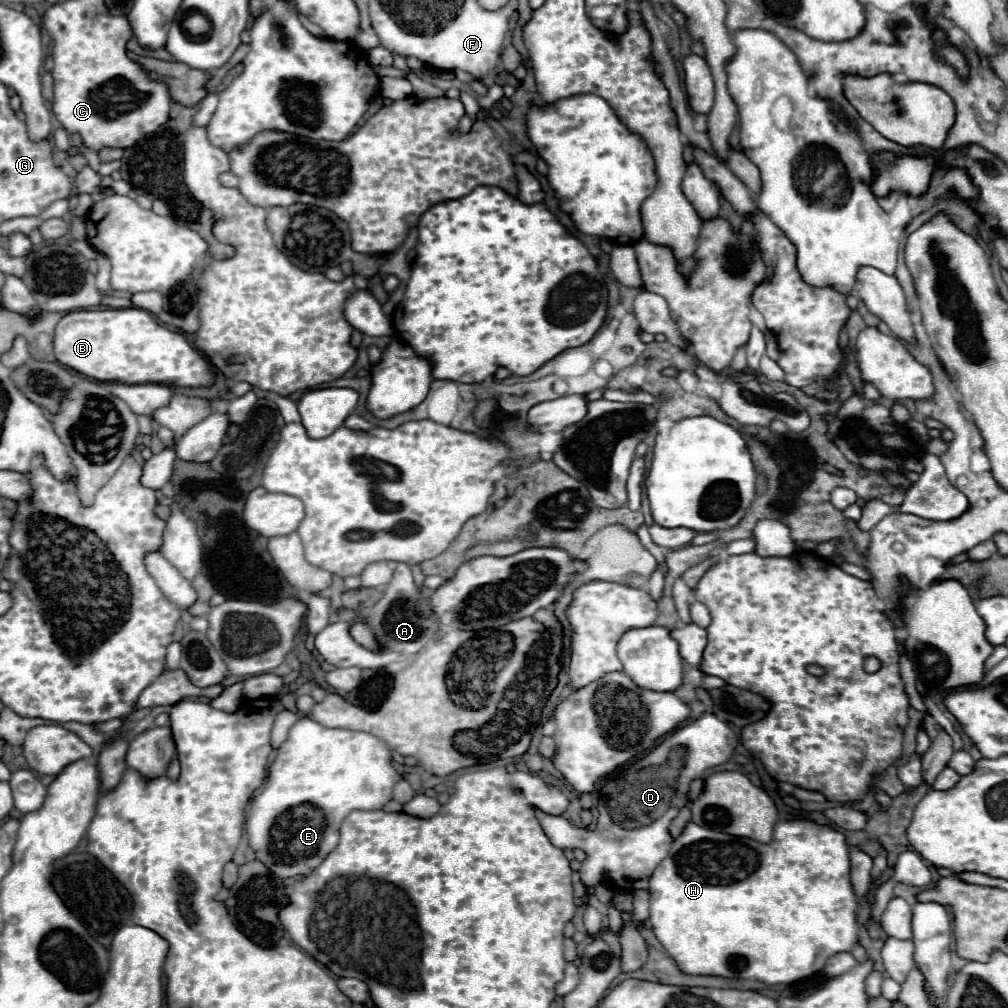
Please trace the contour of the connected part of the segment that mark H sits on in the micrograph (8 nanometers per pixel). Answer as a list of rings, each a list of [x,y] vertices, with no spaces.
[[[806,818],[796,820],[782,820],[776,824],[774,838],[768,844],[756,842],[752,838],[736,838],[712,828],[696,826],[694,822],[688,822],[684,832],[674,838],[670,854],[660,862],[660,866],[650,876],[650,924],[664,946],[664,950],[676,960],[682,972],[686,974],[704,974],[704,976],[726,976],[726,978],[744,978],[744,980],[758,980],[764,984],[792,984],[802,978],[808,978],[816,972],[820,972],[826,964],[826,960],[838,952],[850,952],[854,944],[858,942],[858,896],[854,894],[852,882],[850,882],[850,846],[846,844],[844,832],[836,830],[834,826],[826,824],[820,826]]]

